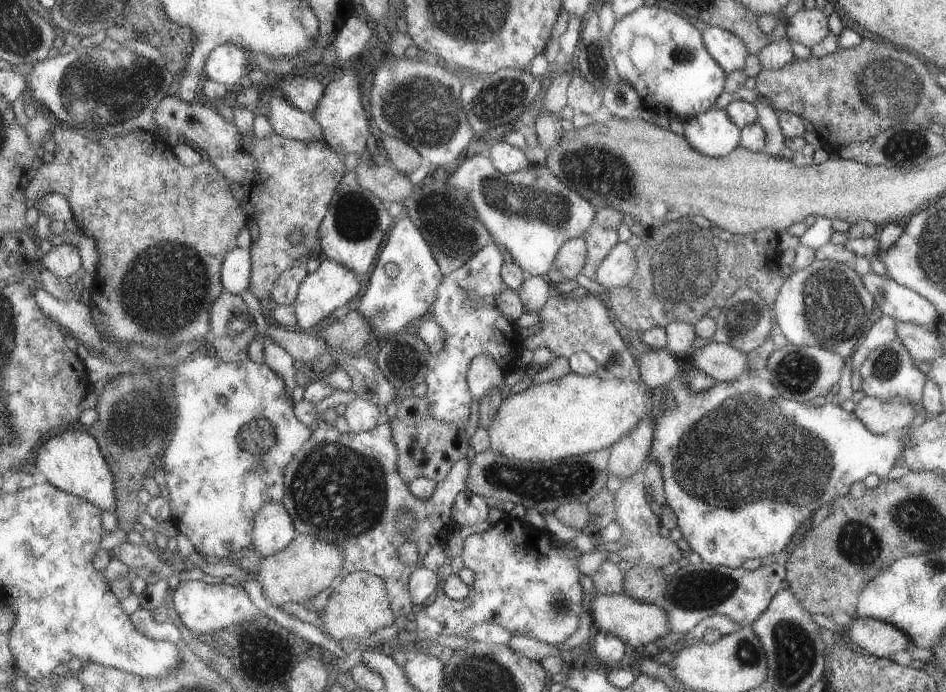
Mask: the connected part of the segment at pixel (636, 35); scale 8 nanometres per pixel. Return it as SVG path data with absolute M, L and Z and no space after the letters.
M657 5L638 6L633 12L616 20L607 34L609 52L619 79L638 94L642 106L651 111L667 114L670 120L684 122L705 112L724 91L725 72L707 54L701 42L701 25Z

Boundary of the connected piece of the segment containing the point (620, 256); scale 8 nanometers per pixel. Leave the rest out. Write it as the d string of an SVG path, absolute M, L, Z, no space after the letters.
M617 243L599 262L595 271L597 284L607 290L625 286L631 280L636 267L633 251L627 243Z

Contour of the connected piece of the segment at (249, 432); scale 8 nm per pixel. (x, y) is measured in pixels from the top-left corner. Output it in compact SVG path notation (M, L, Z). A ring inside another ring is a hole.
M257 420L243 426L238 437L239 446L256 455L265 454L277 442L277 432L269 420Z

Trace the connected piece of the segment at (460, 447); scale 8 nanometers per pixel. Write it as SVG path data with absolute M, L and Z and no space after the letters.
M403 396L397 401L397 410L396 415L389 419L390 424L392 425L393 430L393 442L399 450L399 462L397 463L397 470L399 474L403 476L403 480L409 483L415 478L431 478L435 482L441 482L445 480L447 475L452 470L453 466L459 462L459 460L466 459L467 457L467 447L470 446L469 440L465 438L465 428L468 425L468 422L465 422L463 430L457 428L455 424L449 424L449 422L441 422L441 420L435 420L429 412L429 398L427 396Z

